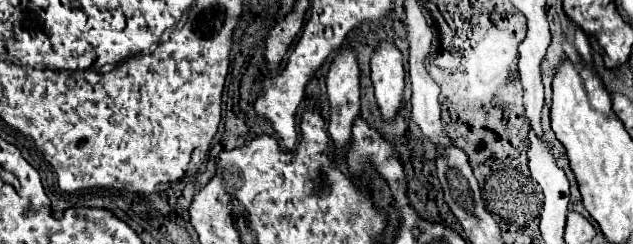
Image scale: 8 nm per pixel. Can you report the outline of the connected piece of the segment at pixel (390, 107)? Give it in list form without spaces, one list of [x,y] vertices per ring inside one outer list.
[[[380,42],[372,56],[372,84],[384,122],[394,122],[404,96],[402,52],[388,42]]]

